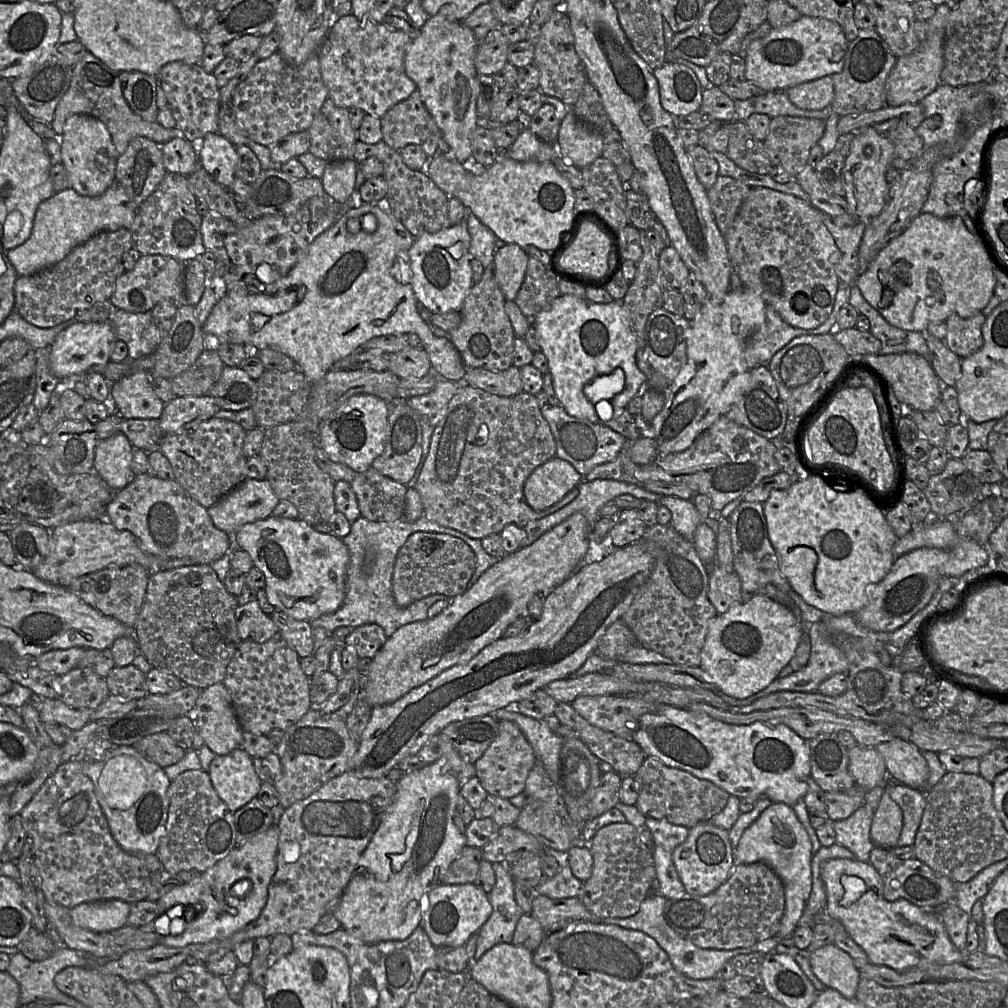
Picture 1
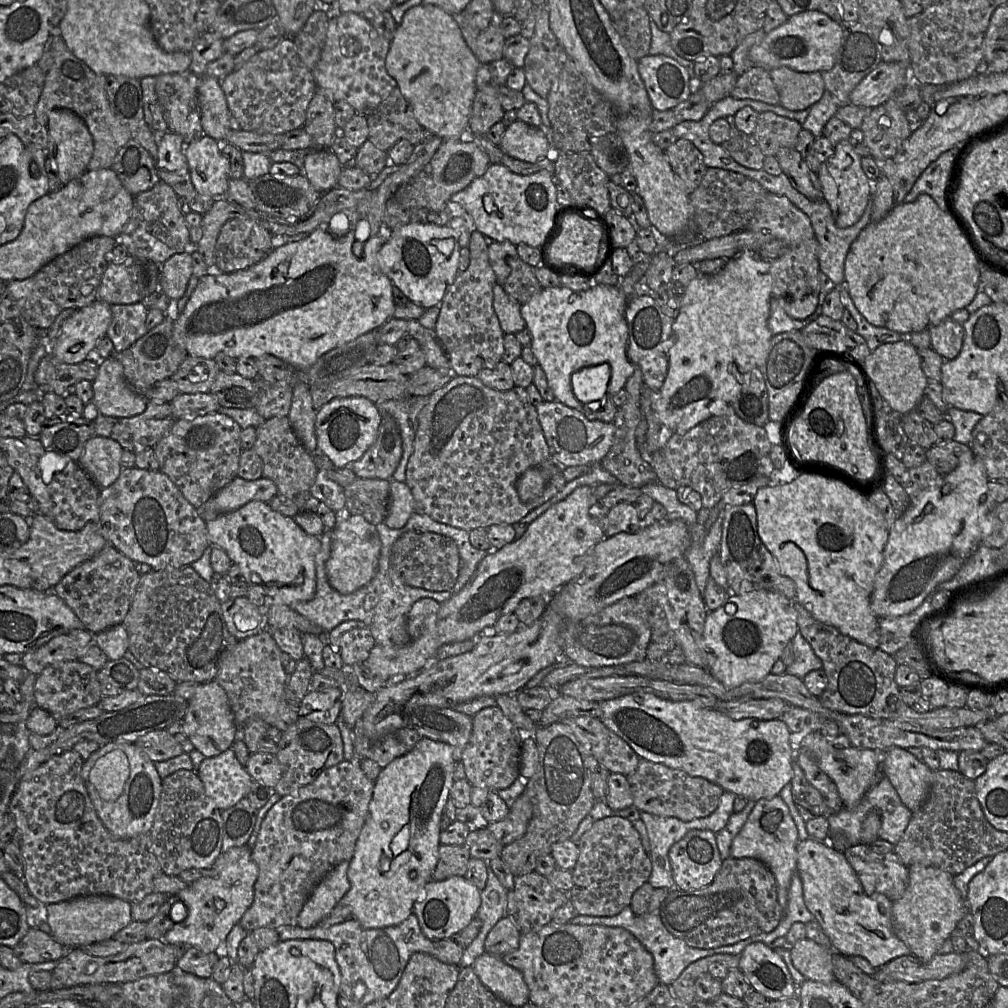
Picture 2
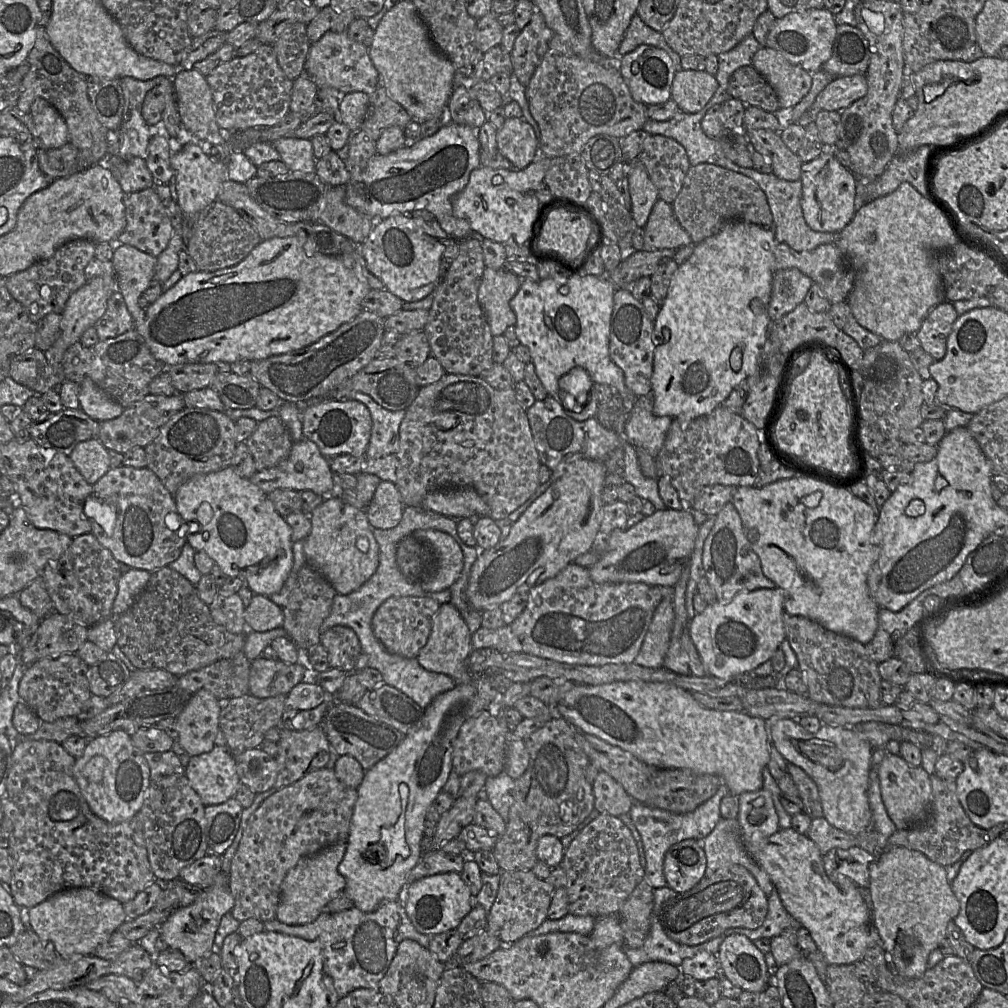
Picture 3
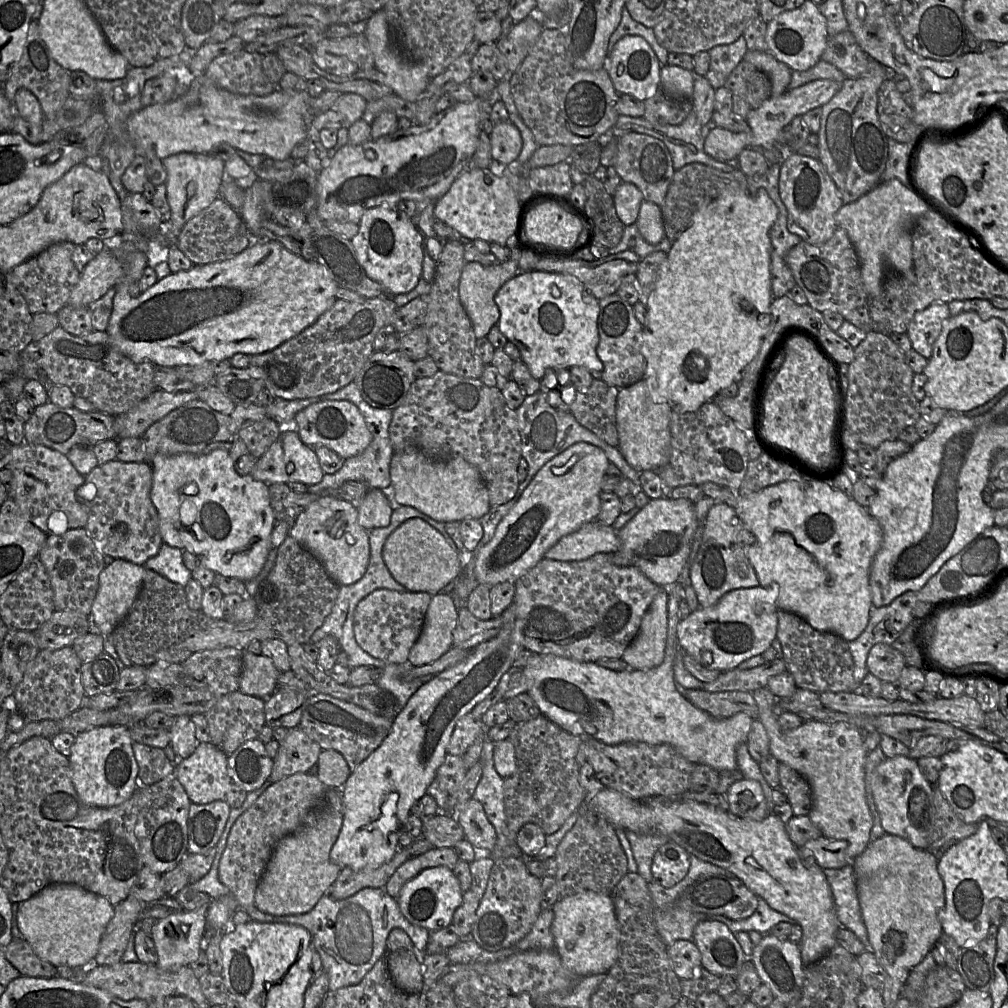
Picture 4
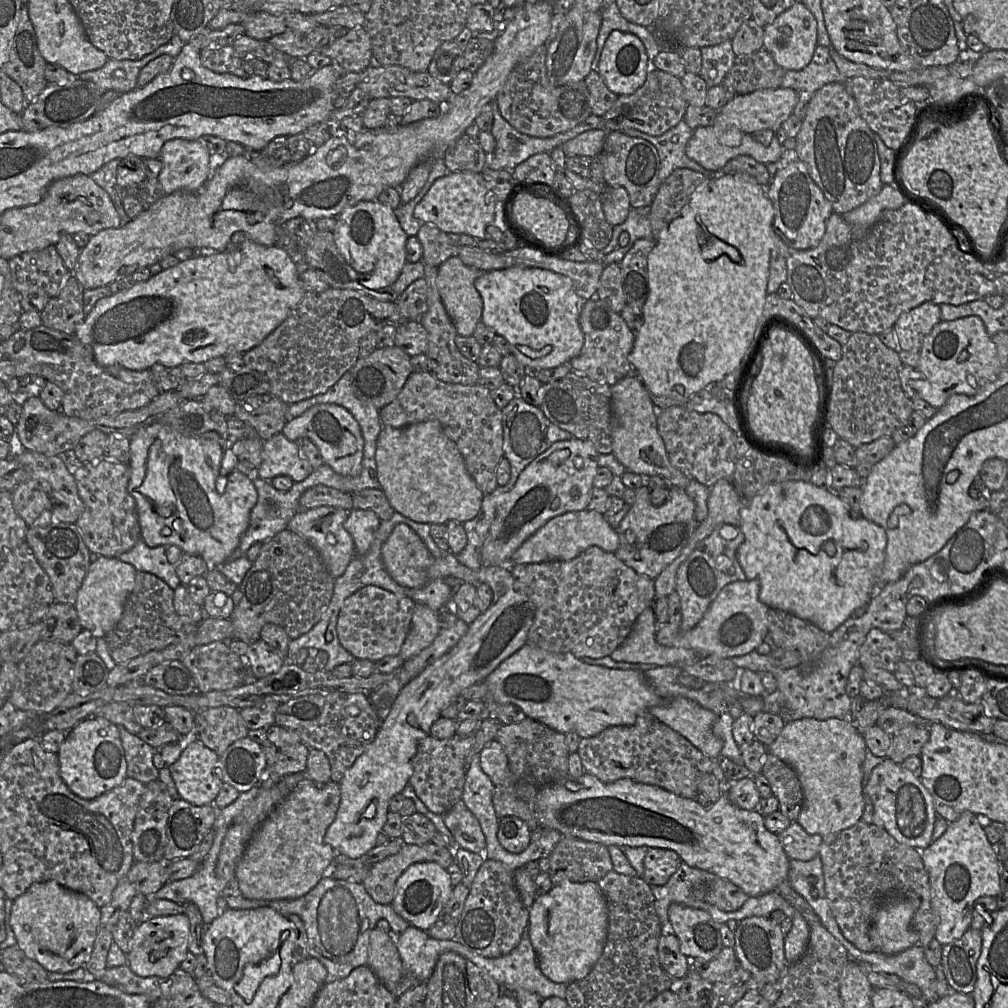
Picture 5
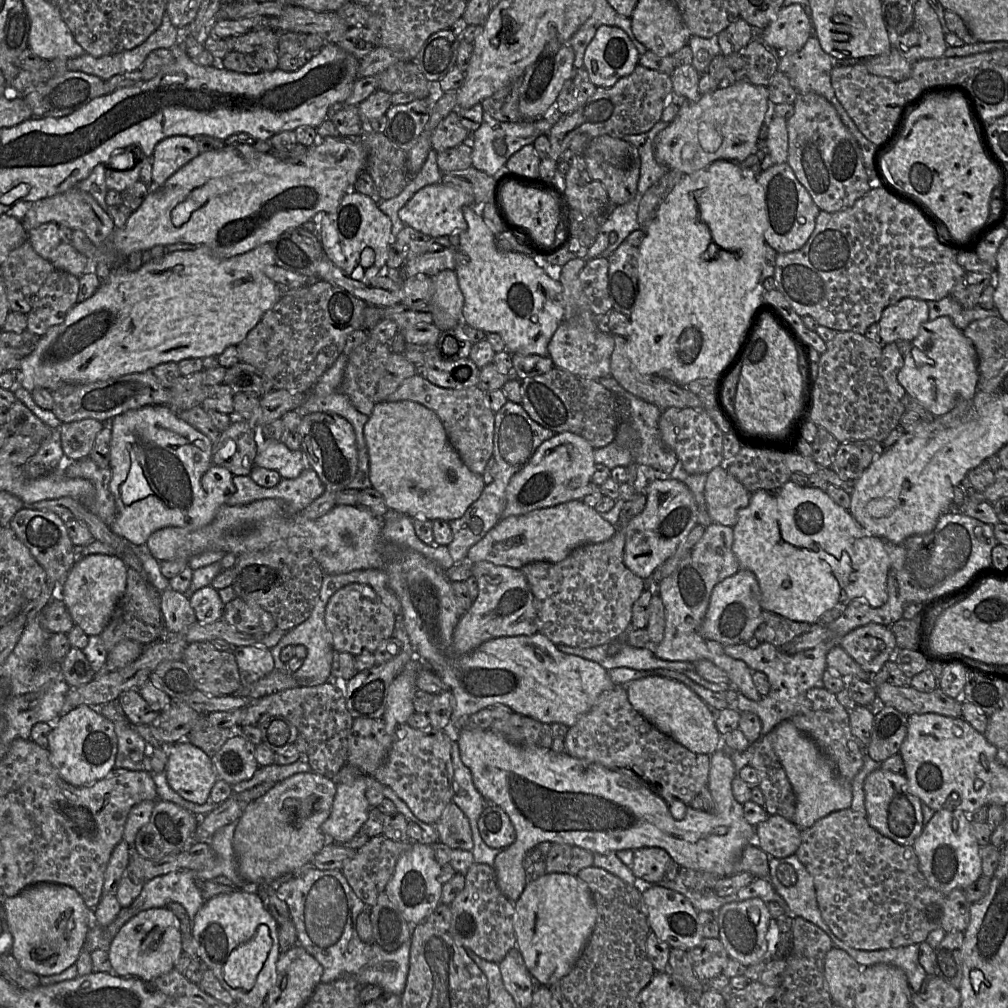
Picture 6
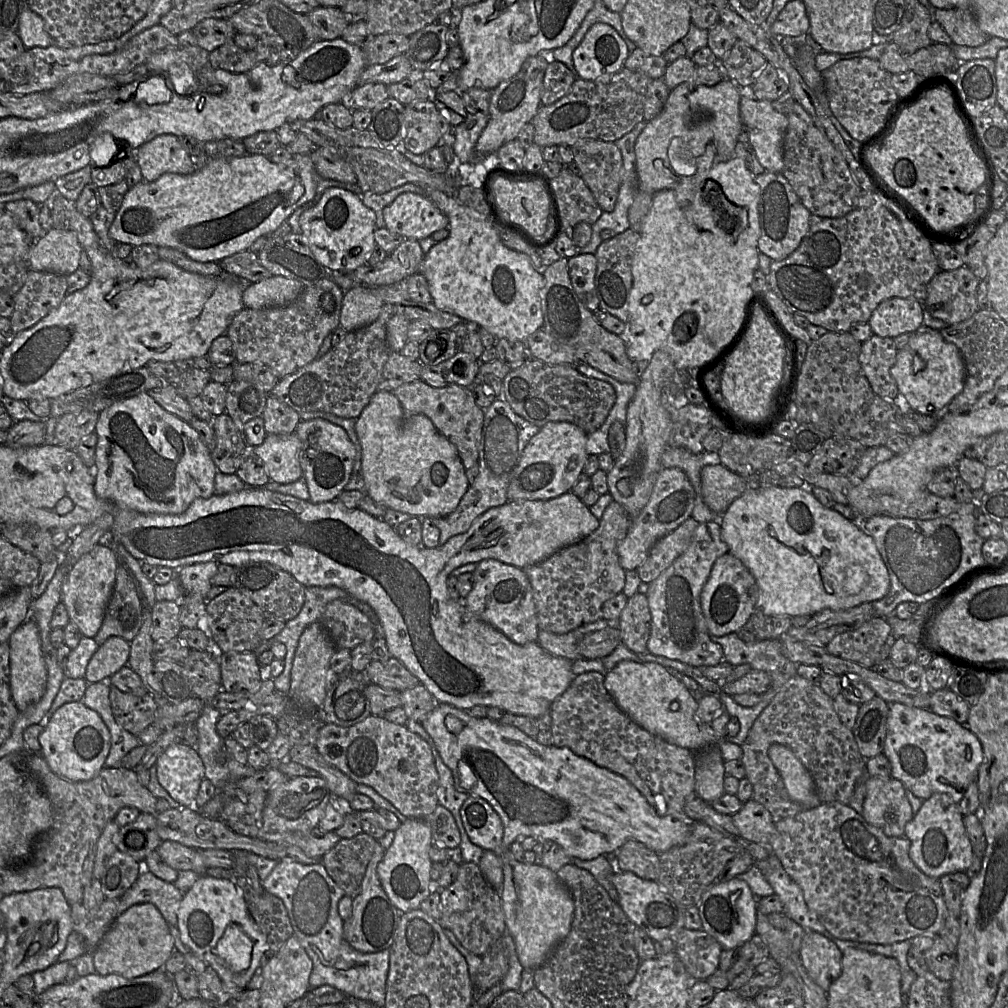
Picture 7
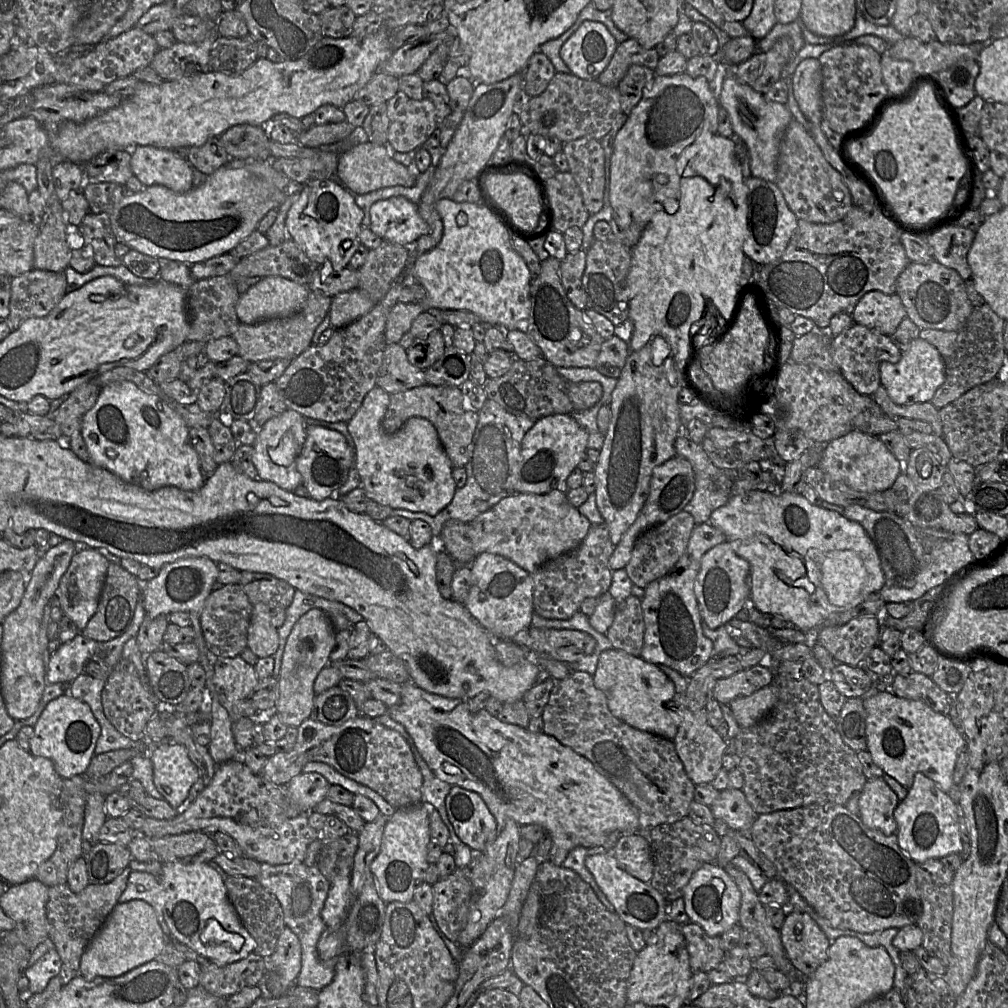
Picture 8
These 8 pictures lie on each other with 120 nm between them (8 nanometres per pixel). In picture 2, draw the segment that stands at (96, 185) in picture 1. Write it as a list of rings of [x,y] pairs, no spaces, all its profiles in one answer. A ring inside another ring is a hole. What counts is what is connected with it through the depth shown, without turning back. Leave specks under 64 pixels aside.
[[[51,110],[46,126],[49,134],[49,148],[46,150],[47,160],[56,166],[61,181],[66,184],[87,171],[94,150],[93,137],[84,121],[68,110]]]

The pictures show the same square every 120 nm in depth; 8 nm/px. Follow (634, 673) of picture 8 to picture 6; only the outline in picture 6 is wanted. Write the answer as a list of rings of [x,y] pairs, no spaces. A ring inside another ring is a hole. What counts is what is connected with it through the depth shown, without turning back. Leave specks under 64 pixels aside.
[[[650,675],[637,680],[633,680],[624,685],[629,702],[633,708],[645,717],[660,732],[678,742],[688,750],[711,755],[723,744],[722,735],[715,725],[714,711],[693,692],[687,685],[660,675]]]

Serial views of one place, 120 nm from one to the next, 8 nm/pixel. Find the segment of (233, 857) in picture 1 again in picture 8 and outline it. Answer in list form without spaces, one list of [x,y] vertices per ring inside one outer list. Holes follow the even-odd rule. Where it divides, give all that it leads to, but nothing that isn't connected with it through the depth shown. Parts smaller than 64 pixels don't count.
[[[143,900],[118,903],[82,954],[78,975],[88,981],[95,977],[117,977],[156,959],[166,944],[154,908]]]

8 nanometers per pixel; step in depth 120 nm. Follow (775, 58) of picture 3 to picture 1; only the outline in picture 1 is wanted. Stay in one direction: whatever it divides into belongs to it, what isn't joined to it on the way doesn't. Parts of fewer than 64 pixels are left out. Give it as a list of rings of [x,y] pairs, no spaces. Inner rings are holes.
[[[831,76],[804,82],[785,90],[789,100],[798,108],[822,110],[831,106],[834,97],[834,83]]]

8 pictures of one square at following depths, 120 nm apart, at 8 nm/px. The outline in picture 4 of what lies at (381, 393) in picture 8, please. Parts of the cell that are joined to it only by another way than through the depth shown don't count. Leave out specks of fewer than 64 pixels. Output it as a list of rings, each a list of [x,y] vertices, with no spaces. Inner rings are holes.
[[[420,450],[395,452],[390,463],[390,478],[391,499],[395,505],[411,506],[438,522],[480,520],[491,508],[489,493],[478,469],[459,456],[432,459]]]

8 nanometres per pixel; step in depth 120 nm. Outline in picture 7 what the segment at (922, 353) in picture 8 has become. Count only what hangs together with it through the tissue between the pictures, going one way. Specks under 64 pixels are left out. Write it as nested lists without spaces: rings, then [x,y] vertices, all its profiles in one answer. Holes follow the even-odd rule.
[[[923,327],[913,333],[908,345],[898,351],[890,374],[895,380],[899,399],[912,411],[940,417],[946,407],[962,392],[966,369],[963,358],[956,345],[947,342],[939,330]]]

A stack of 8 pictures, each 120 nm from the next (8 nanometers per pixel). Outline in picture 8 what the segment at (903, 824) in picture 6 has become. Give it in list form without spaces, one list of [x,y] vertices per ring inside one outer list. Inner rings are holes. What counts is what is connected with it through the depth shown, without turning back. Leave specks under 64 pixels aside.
[[[882,777],[867,780],[858,802],[860,817],[867,827],[885,835],[896,834],[894,811],[901,800]]]

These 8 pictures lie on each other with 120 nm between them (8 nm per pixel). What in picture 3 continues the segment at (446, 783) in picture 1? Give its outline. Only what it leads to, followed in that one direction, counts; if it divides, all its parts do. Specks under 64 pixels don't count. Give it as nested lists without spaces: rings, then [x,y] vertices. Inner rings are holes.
[[[475,674],[474,679],[468,683],[457,684],[451,690],[443,692],[436,696],[433,701],[424,709],[423,716],[419,723],[411,729],[402,742],[386,757],[376,763],[373,767],[366,770],[362,783],[357,787],[358,798],[355,803],[353,816],[351,819],[350,830],[347,836],[347,847],[345,855],[338,866],[339,873],[345,878],[346,886],[344,888],[345,894],[352,900],[354,907],[363,912],[374,911],[381,903],[389,900],[397,900],[400,892],[407,886],[407,876],[410,871],[417,865],[423,856],[422,839],[424,831],[424,823],[426,821],[426,813],[437,795],[442,791],[443,786],[448,780],[452,771],[452,753],[455,740],[463,724],[482,710],[493,709],[496,710],[496,699],[503,692],[505,687],[511,683],[501,674]]]

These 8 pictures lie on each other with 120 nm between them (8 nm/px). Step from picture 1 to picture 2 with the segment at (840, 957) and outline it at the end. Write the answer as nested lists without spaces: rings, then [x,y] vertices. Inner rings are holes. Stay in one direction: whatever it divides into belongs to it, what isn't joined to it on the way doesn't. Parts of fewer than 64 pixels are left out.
[[[806,938],[789,948],[794,967],[806,979],[826,984],[837,981],[833,973],[832,953],[829,949]]]

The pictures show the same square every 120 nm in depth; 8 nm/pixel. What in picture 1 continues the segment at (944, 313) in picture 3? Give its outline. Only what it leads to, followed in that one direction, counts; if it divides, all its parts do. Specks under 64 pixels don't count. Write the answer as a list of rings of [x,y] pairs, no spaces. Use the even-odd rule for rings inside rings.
[[[982,312],[970,318],[951,315],[946,321],[947,334],[944,342],[947,347],[961,358],[978,351],[984,343],[982,326],[987,316]]]

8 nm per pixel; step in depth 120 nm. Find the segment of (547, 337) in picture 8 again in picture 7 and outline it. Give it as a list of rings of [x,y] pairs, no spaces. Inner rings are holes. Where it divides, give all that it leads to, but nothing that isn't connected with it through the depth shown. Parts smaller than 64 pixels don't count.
[[[561,257],[546,267],[542,274],[544,287],[541,290],[543,324],[541,330],[553,337],[561,345],[574,350],[579,364],[593,367],[623,383],[637,385],[640,374],[634,362],[627,356],[625,342],[619,335],[606,330],[577,297],[571,284],[568,271],[568,258]]]

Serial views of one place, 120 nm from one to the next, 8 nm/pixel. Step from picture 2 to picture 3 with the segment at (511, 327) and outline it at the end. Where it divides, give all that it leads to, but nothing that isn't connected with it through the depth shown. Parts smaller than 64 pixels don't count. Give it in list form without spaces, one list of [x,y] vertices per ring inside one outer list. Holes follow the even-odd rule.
[[[484,269],[478,289],[478,302],[493,337],[502,335],[509,326],[515,325],[516,316],[510,307],[510,300],[519,290],[521,281],[504,269]]]

